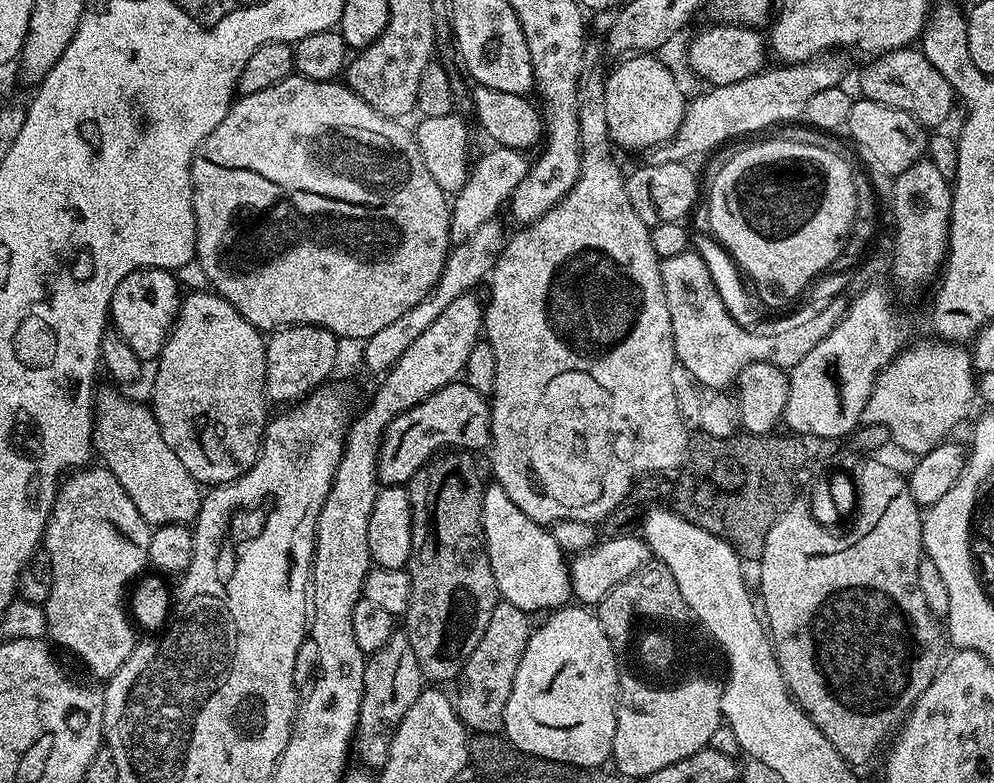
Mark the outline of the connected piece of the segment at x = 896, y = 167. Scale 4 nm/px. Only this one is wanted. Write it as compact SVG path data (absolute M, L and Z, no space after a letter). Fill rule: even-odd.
M863 98L853 99L846 125L846 132L852 135L851 143L864 151L864 156L887 178L902 174L914 162L925 155L928 147L929 133L924 125L919 124L910 114L902 110L894 110L890 106L882 106L882 102L874 102Z

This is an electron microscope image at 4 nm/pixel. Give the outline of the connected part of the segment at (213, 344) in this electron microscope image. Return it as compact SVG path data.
M189 291L181 299L175 325L154 364L156 377L152 380L150 407L162 430L162 438L166 438L166 446L178 454L182 466L201 485L215 486L237 480L260 457L260 445L270 419L270 401L264 392L265 343L261 329L242 318L234 305L217 296L215 291Z

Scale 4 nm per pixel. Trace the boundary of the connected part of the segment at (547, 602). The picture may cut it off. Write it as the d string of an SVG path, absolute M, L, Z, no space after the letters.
M492 482L485 487L482 526L484 548L490 558L490 570L494 574L500 600L518 606L518 610L523 612L535 614L565 607L573 599L569 561L564 549L554 542L551 531L545 525L526 518L526 514L510 502L510 494L506 494L498 483Z

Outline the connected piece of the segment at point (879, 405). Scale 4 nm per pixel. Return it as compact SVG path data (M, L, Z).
M933 341L903 349L876 376L875 386L861 416L867 424L886 426L891 443L913 456L924 455L943 443L949 437L947 435L967 416L972 400L976 398L976 371L969 351L952 342Z

